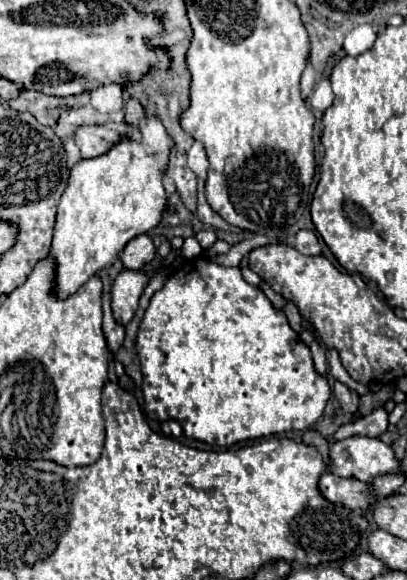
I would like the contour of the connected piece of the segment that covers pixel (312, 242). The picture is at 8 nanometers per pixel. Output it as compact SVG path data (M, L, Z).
M302 229L296 233L296 241L294 241L294 247L304 253L304 255L320 255L322 253L322 247L318 243L318 237L308 231L308 229Z

